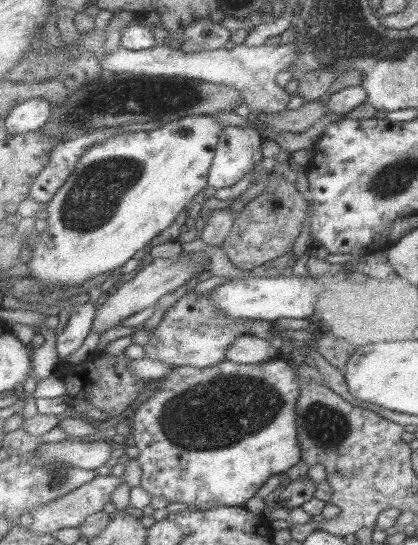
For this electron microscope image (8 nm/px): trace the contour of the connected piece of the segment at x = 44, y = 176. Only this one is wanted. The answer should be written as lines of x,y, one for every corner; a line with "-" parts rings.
95,130
79,135
78,139
57,142
49,164
41,171
41,175
35,178
29,190
29,198
48,205
77,169
80,159
87,151
96,144
104,143
104,140
115,138
119,133
120,131

